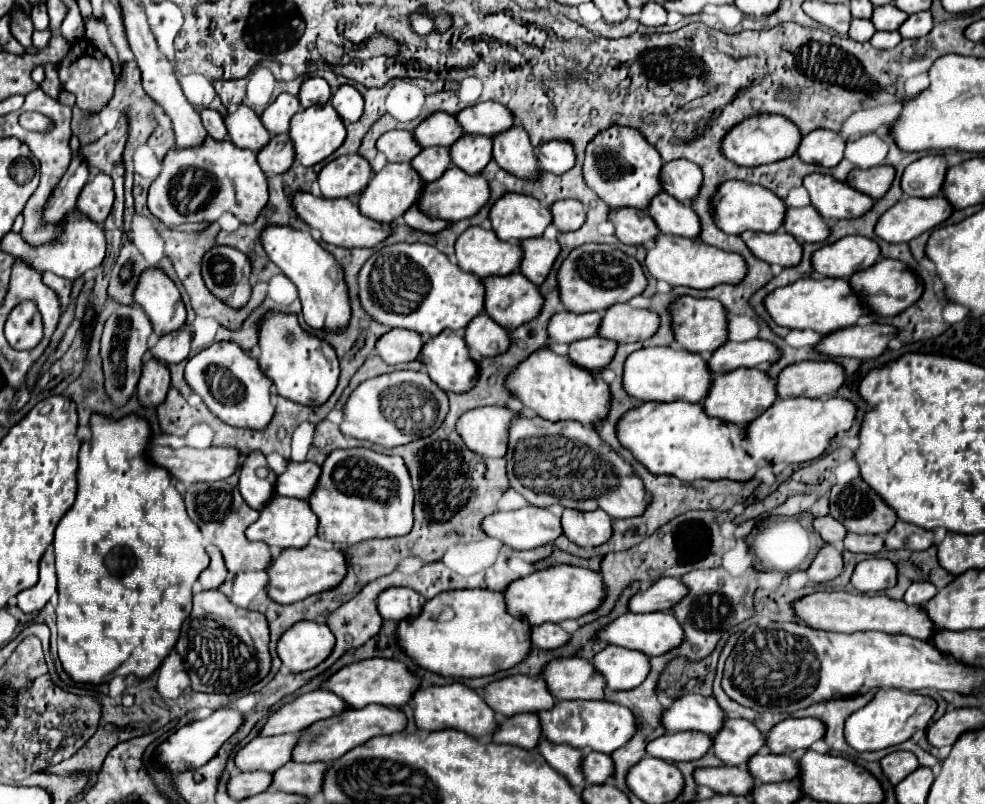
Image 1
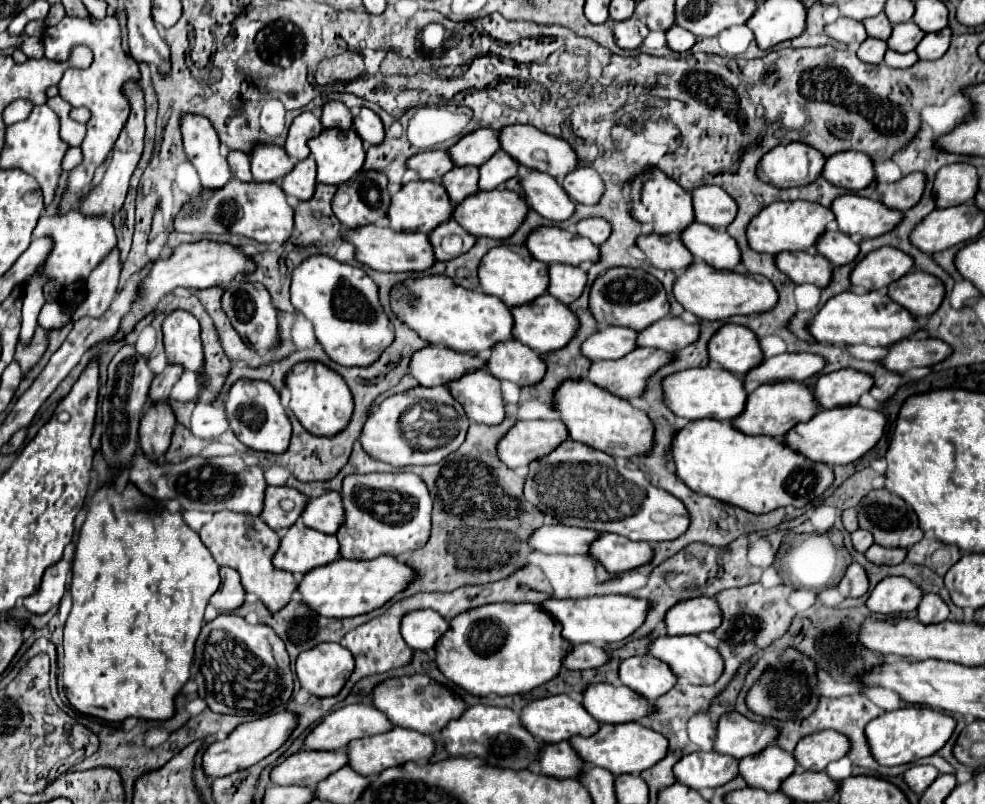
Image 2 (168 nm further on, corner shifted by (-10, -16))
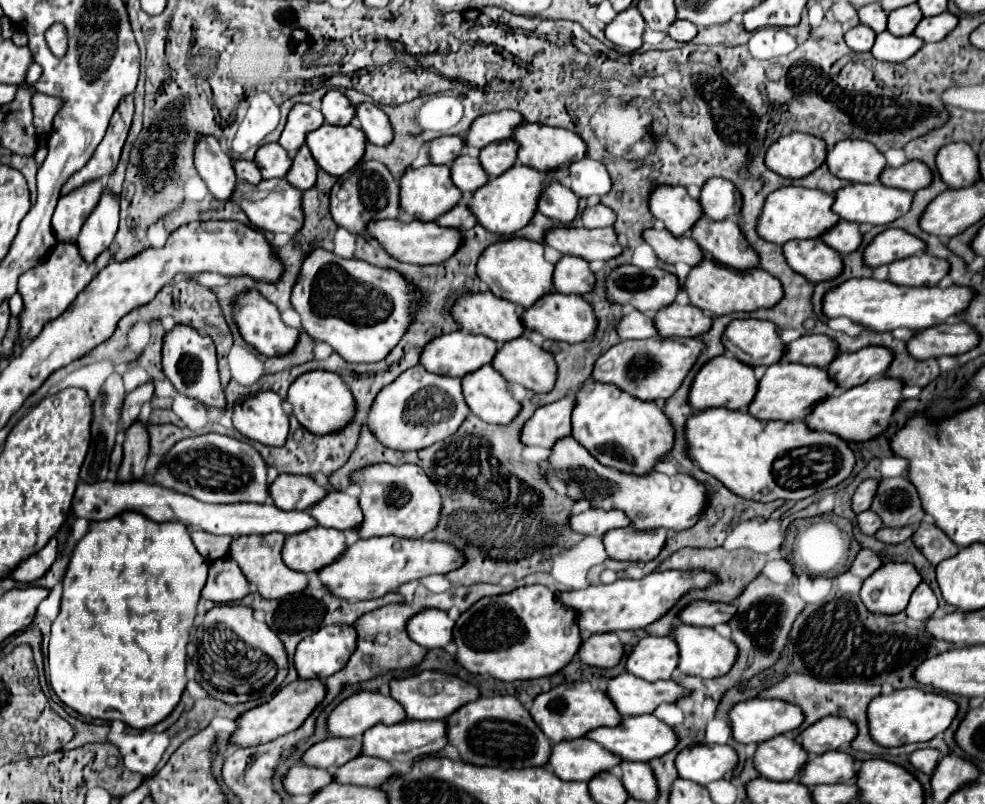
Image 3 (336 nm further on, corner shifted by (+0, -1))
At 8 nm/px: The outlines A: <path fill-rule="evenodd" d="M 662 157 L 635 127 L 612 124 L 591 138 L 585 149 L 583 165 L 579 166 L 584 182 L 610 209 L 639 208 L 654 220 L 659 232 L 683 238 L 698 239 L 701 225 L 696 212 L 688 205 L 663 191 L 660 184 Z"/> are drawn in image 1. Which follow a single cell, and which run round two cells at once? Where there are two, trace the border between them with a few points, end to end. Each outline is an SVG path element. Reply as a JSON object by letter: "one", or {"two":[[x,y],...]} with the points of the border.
{"A":{"two":[[662,191],[660,190],[652,198],[645,209]]}}

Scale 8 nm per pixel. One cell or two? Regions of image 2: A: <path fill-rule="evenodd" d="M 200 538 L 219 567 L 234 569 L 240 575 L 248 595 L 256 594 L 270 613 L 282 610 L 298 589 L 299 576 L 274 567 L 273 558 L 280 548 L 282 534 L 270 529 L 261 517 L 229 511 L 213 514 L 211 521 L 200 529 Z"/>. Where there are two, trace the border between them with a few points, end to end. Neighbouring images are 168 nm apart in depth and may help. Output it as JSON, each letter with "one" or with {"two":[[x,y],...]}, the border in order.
{"A":"one"}

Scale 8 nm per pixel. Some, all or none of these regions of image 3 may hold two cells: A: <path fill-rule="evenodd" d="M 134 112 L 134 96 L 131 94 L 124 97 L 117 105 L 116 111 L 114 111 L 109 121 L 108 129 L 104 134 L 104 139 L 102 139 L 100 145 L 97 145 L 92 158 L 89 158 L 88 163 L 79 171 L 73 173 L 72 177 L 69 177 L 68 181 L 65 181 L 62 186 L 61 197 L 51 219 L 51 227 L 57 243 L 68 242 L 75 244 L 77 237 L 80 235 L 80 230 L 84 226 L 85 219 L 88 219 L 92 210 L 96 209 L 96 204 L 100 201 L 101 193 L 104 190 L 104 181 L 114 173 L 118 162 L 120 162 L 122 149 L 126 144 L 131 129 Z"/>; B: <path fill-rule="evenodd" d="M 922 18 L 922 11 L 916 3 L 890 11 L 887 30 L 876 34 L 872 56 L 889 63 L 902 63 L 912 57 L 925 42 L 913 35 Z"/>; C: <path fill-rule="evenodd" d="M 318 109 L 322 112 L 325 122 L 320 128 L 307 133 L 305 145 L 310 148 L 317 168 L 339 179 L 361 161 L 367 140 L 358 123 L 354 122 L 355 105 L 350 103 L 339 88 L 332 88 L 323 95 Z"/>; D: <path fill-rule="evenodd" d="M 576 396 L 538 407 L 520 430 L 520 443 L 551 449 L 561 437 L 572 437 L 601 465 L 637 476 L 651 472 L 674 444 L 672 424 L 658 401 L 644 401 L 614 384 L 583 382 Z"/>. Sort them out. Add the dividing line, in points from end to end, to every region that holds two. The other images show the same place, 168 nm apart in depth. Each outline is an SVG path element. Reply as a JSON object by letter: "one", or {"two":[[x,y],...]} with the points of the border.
{"A":{"two":[[103,181],[96,179],[86,182],[61,196]]},"B":{"two":[[886,30],[896,35],[912,34]]},"C":{"two":[[324,122],[343,125],[350,121],[353,122]]},"D":{"two":[[575,397],[570,413],[571,433]]}}

